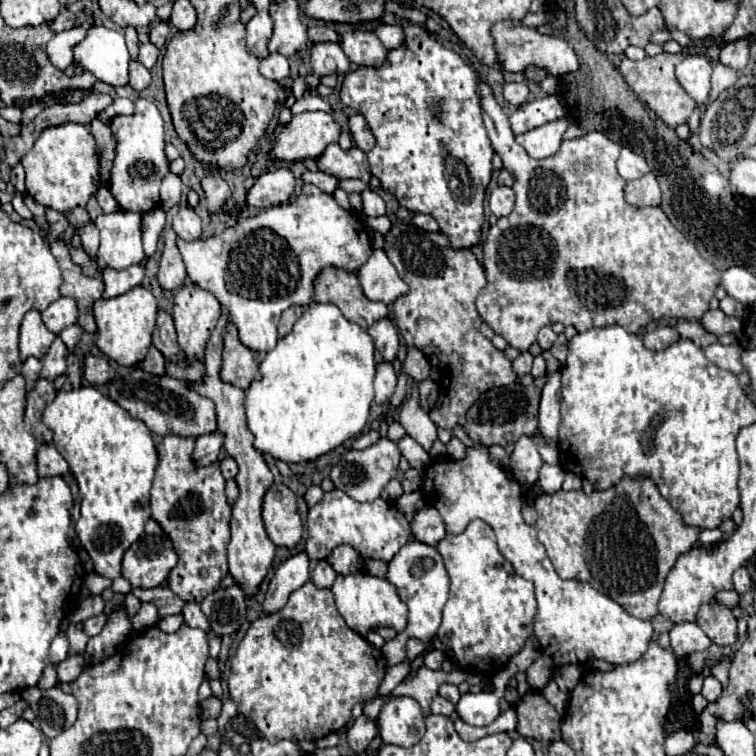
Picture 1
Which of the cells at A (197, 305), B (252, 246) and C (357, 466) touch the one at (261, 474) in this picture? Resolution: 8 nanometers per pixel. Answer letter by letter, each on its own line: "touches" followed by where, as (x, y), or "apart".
A: touches (205, 347)
B: touches (226, 314)
C: apart

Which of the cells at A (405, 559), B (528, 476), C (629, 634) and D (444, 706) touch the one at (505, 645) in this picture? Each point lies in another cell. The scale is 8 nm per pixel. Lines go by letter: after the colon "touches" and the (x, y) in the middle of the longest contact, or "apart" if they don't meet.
A: touches (449, 588)
B: apart
C: touches (507, 560)
D: apart

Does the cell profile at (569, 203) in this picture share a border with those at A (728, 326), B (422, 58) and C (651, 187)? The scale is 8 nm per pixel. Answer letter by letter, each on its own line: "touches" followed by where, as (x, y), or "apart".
A: touches (703, 313)
B: touches (482, 118)
C: touches (632, 203)

